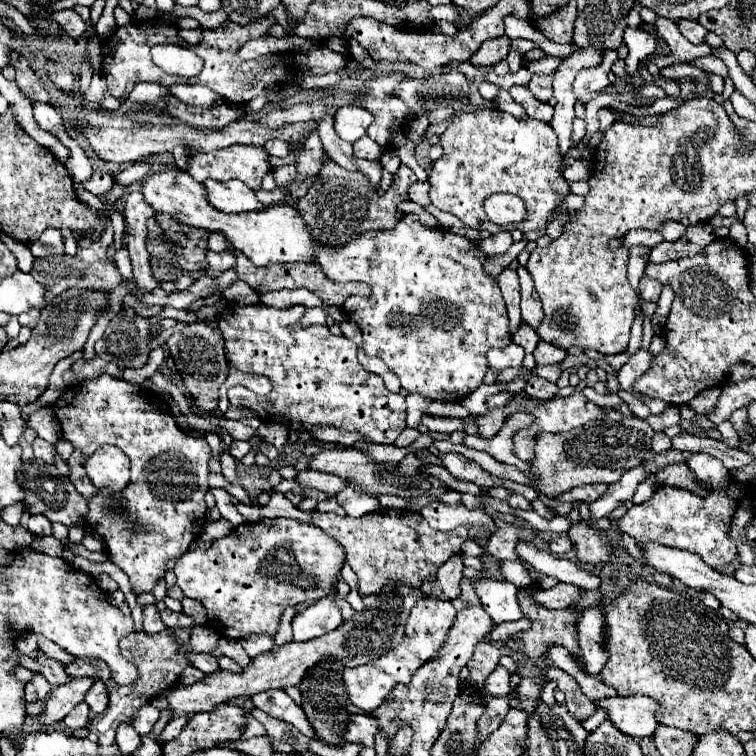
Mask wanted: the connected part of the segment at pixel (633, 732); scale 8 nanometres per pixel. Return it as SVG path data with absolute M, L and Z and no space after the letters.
M628 696L628 698L602 698L594 702L596 708L604 708L610 722L624 734L632 738L652 736L658 722L654 712L658 704L648 696Z

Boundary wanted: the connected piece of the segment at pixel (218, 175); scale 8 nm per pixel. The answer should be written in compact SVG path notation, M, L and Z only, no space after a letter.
M230 146L208 154L192 154L188 174L198 182L212 180L242 180L252 190L258 190L262 178L270 172L270 154L256 146Z

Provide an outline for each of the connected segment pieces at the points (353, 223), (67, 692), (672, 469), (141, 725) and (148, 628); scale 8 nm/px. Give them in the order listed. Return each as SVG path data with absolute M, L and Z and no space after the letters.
M328 160L320 170L320 182L316 182L304 198L298 202L298 210L304 214L306 226L312 232L312 238L324 244L344 244L356 236L360 236L366 230L384 230L396 226L396 204L408 200L408 186L417 182L417 177L406 164L400 166L400 172L396 174L396 186L390 186L390 190L384 196L378 196L372 190L372 184L364 174L350 172L338 166L336 162Z
M74 678L72 682L64 686L52 688L50 696L44 702L44 710L38 714L38 722L42 726L52 726L58 724L66 718L66 714L84 700L84 694L92 686L94 678Z
M672 464L668 468L662 468L656 478L660 484L672 484L672 486L680 486L684 490L692 490L698 494L708 494L708 488L702 486L702 482L696 476L692 476L686 464Z
M146 704L144 708L140 708L138 716L134 718L134 728L136 728L136 732L138 732L140 736L150 734L152 728L154 728L154 724L158 722L158 718L160 718L160 710L154 708L152 704Z
M154 604L144 606L144 628L142 630L146 634L154 634L154 632L160 632L160 630L166 630L166 626L160 620L160 612L158 612L158 608Z

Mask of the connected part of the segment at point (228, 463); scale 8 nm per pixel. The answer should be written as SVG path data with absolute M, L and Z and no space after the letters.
M224 452L222 458L220 458L220 464L222 464L222 474L224 474L224 478L226 478L228 482L234 482L234 480L236 480L236 462L234 462L234 458L232 458L228 452Z

